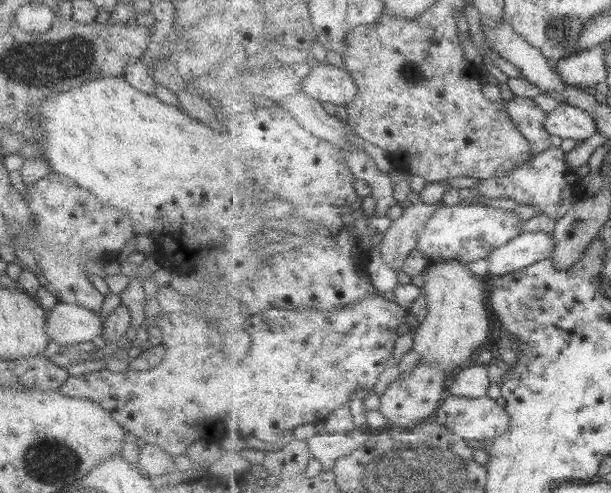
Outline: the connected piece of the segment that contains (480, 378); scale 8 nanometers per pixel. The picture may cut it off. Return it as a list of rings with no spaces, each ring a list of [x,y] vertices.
[[[482,365],[461,369],[449,381],[447,394],[471,398],[486,396],[490,387],[486,369]]]

